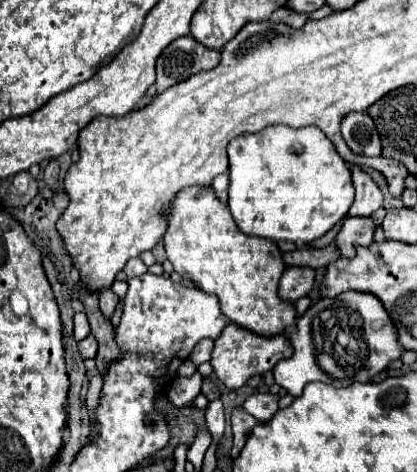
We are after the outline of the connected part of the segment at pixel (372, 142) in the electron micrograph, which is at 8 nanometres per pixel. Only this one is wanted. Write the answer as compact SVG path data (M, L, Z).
M366 111L348 113L342 119L342 137L356 155L364 155L364 157L380 155L380 137L374 121Z

